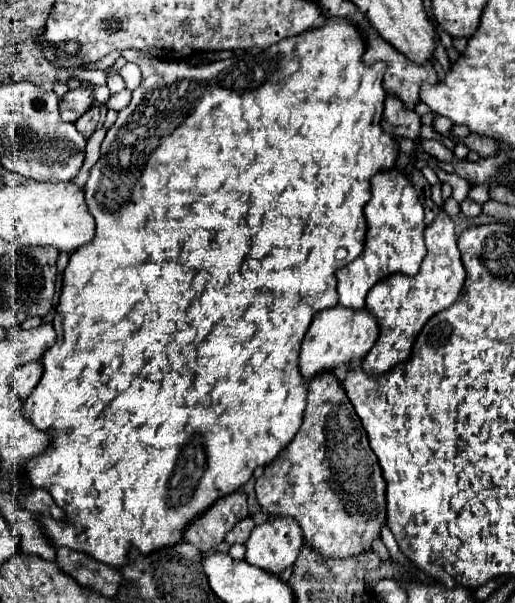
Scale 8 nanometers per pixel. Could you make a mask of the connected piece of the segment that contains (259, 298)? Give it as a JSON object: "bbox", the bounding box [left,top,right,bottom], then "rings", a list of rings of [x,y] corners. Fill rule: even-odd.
{"bbox":[17,20,397,568],"rings":[[[327,20],[321,28],[315,30],[307,30],[301,36],[295,38],[285,38],[279,44],[271,46],[269,50],[265,50],[257,62],[245,64],[245,58],[235,58],[235,60],[217,60],[205,66],[189,66],[185,62],[175,62],[175,60],[157,60],[147,52],[137,52],[137,50],[125,50],[125,58],[127,62],[135,62],[141,72],[143,72],[143,82],[141,86],[133,92],[133,98],[129,102],[129,106],[125,106],[123,110],[119,110],[119,116],[115,120],[115,124],[107,130],[107,136],[101,144],[101,158],[105,158],[105,164],[97,164],[91,168],[89,172],[89,180],[85,184],[85,200],[89,206],[91,216],[95,218],[95,238],[91,244],[85,244],[83,248],[77,248],[71,258],[69,264],[63,272],[63,290],[61,290],[61,298],[59,298],[59,306],[55,310],[55,320],[53,320],[53,328],[57,332],[57,342],[45,352],[43,356],[43,378],[39,380],[39,384],[35,386],[35,390],[31,392],[31,396],[25,400],[25,414],[31,418],[31,422],[35,422],[35,428],[43,430],[49,434],[49,446],[45,450],[45,454],[35,456],[31,459],[23,459],[18,464],[18,469],[23,472],[23,482],[17,482],[19,492],[25,488],[43,488],[47,490],[55,504],[59,504],[59,508],[63,508],[65,512],[65,520],[53,520],[51,516],[37,516],[39,526],[45,532],[45,538],[55,546],[55,548],[71,548],[77,552],[83,552],[91,558],[95,558],[97,562],[109,564],[113,568],[121,568],[127,562],[127,554],[131,550],[131,546],[139,548],[141,554],[147,552],[155,552],[155,548],[169,548],[171,544],[181,544],[183,542],[183,532],[185,526],[189,522],[193,522],[195,518],[199,518],[203,512],[207,512],[207,508],[211,508],[219,498],[239,490],[243,484],[247,484],[247,480],[253,476],[253,472],[259,466],[265,466],[269,462],[273,462],[277,458],[277,454],[295,438],[301,422],[303,422],[303,412],[305,412],[305,400],[307,400],[307,388],[301,372],[299,372],[299,348],[301,348],[301,340],[315,316],[315,312],[321,312],[325,308],[333,308],[337,306],[339,294],[337,294],[337,280],[335,280],[335,272],[343,266],[347,266],[351,260],[355,260],[361,252],[363,252],[363,240],[365,240],[365,232],[367,232],[367,222],[363,218],[363,208],[367,204],[367,200],[371,198],[369,192],[369,180],[371,176],[375,176],[377,172],[389,170],[393,168],[395,160],[397,160],[397,142],[391,134],[383,132],[379,122],[381,122],[381,114],[383,114],[383,102],[385,102],[385,88],[383,88],[383,70],[385,64],[377,62],[371,68],[367,68],[361,62],[365,44],[363,44],[363,36],[359,34],[359,30],[349,22],[349,20]],[[291,60],[299,60],[299,68],[291,74],[285,74],[285,68],[273,68],[279,62],[291,62]]]}

